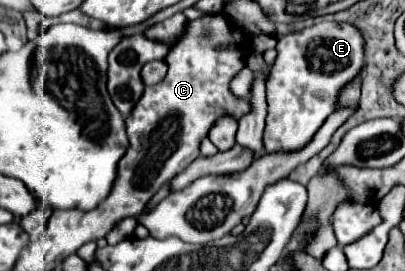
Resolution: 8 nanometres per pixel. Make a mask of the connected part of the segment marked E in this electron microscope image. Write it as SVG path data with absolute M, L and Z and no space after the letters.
M321 22L301 32L281 36L277 42L277 58L267 80L265 152L291 152L307 146L325 118L335 110L337 92L361 72L363 64L363 38L351 24Z

